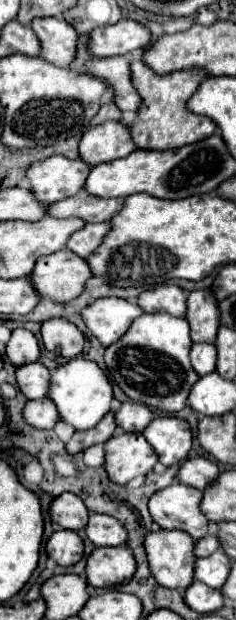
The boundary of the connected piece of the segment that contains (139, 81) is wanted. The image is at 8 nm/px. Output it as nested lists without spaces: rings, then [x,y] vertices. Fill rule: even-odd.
[[[138,59],[130,61],[130,71],[132,71],[134,87],[142,99],[136,121],[128,125],[128,131],[130,131],[130,137],[136,145],[136,149],[168,151],[174,147],[198,143],[216,131],[216,125],[208,117],[194,115],[186,109],[186,101],[192,97],[192,93],[198,89],[198,85],[206,79],[206,71],[188,69],[188,71],[168,73],[168,75],[156,75],[150,67],[146,67]],[[202,121],[204,121],[204,125],[202,125]]]

